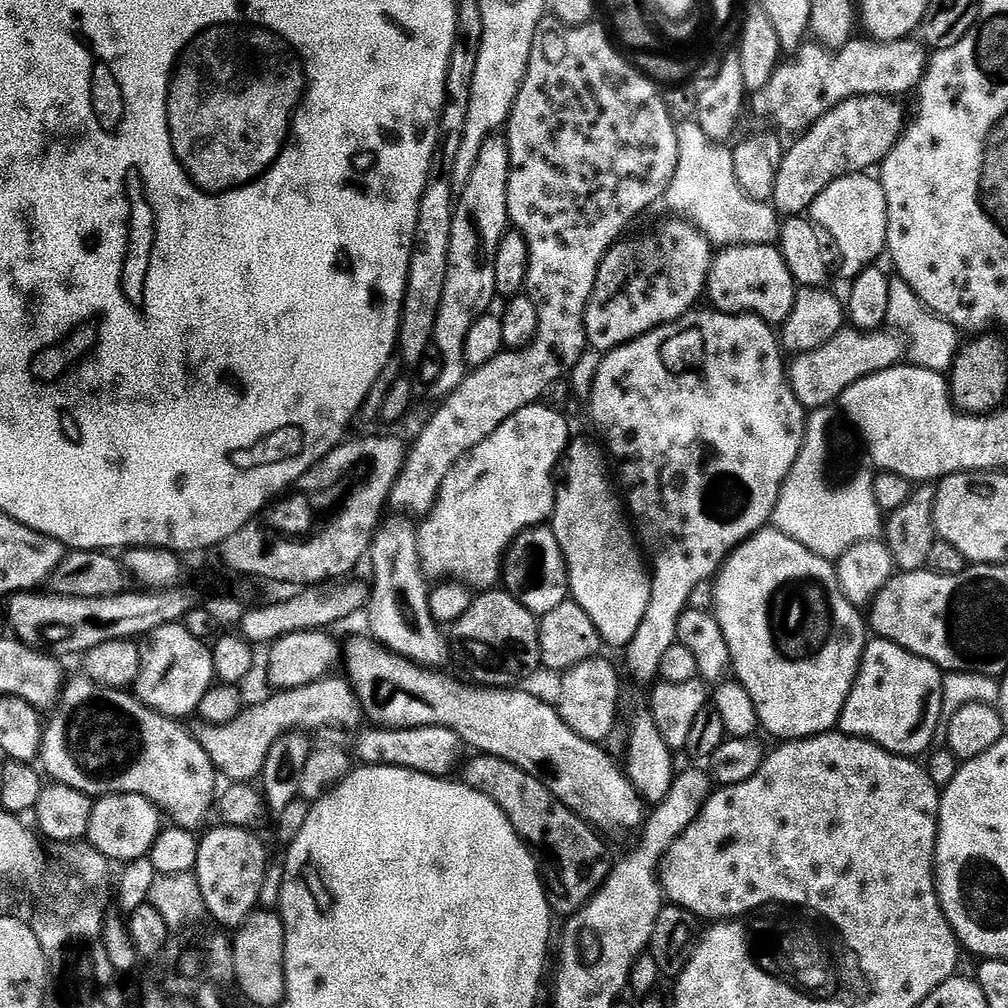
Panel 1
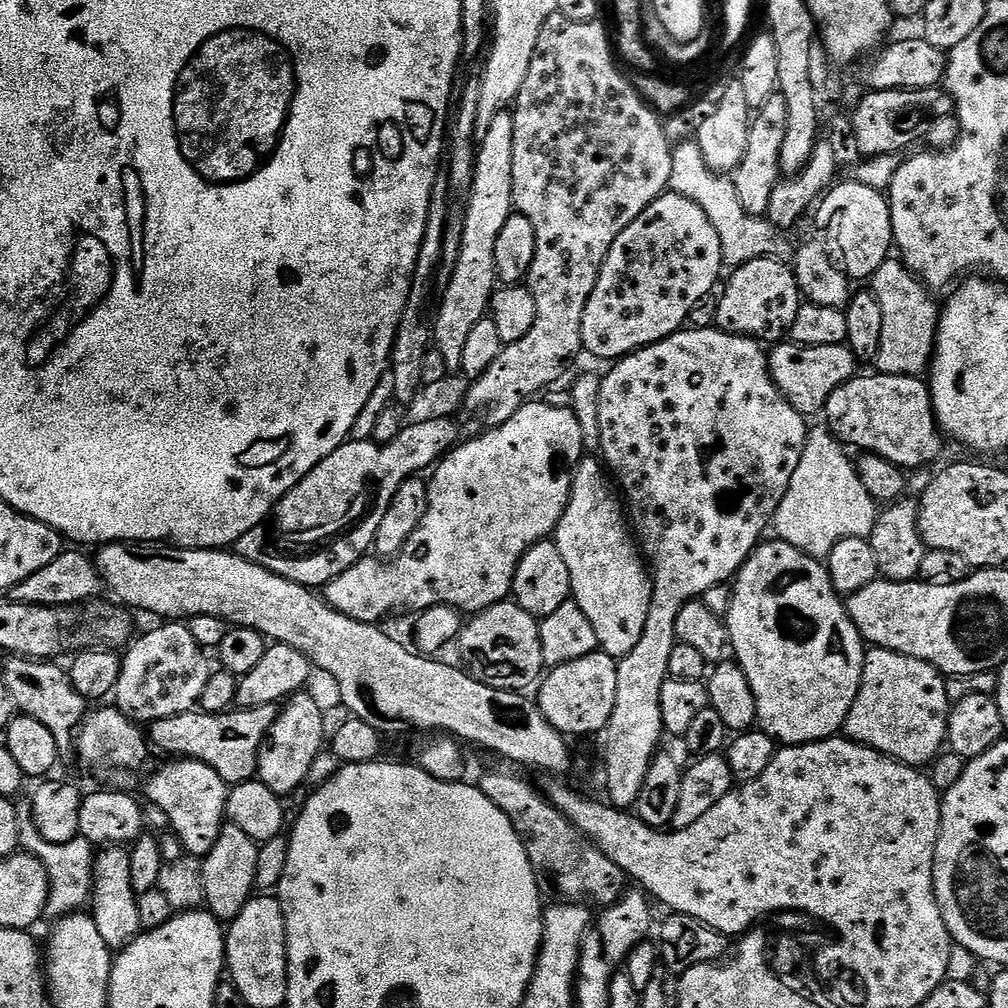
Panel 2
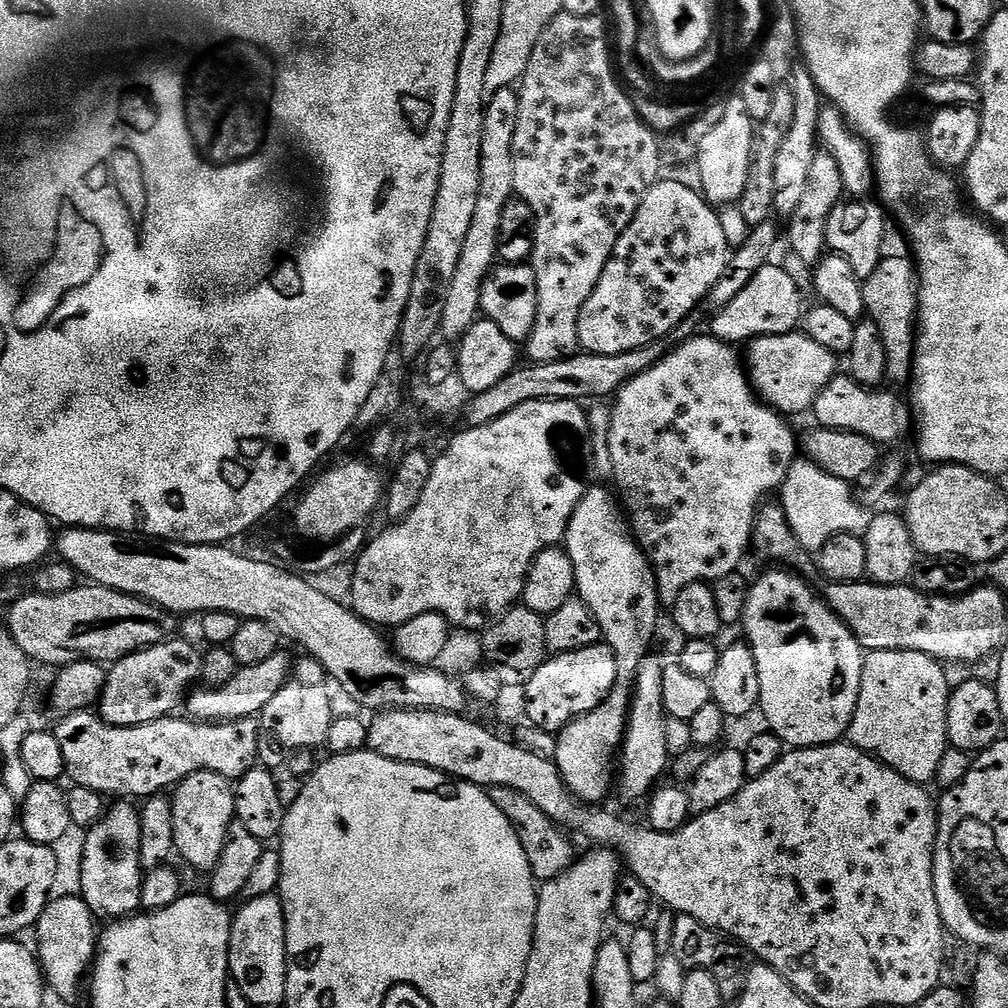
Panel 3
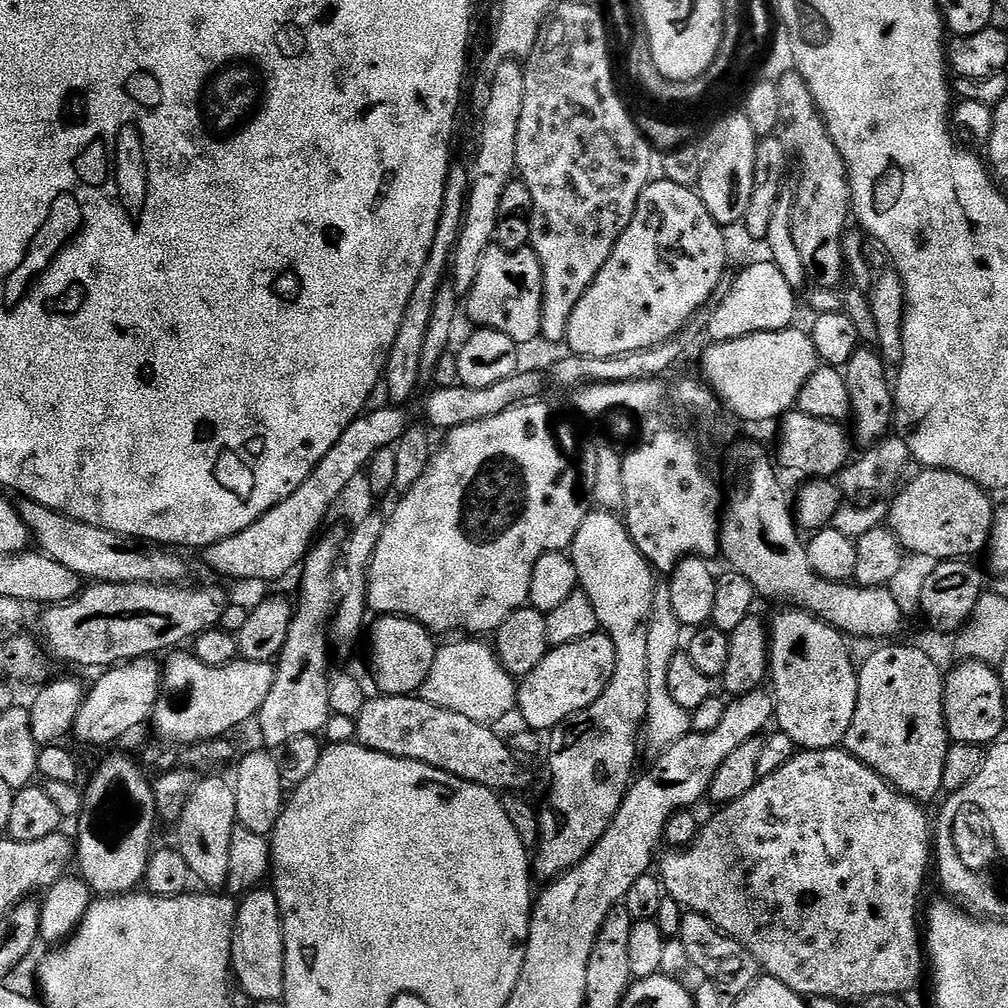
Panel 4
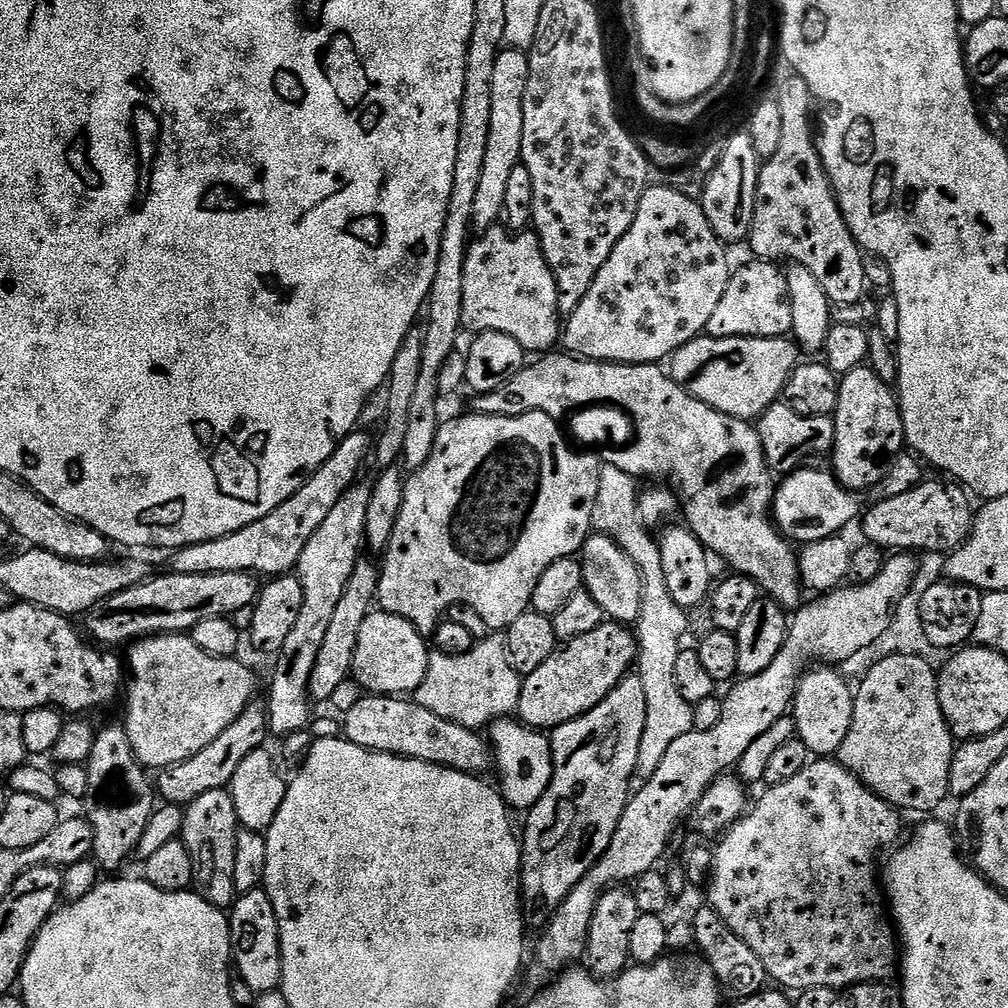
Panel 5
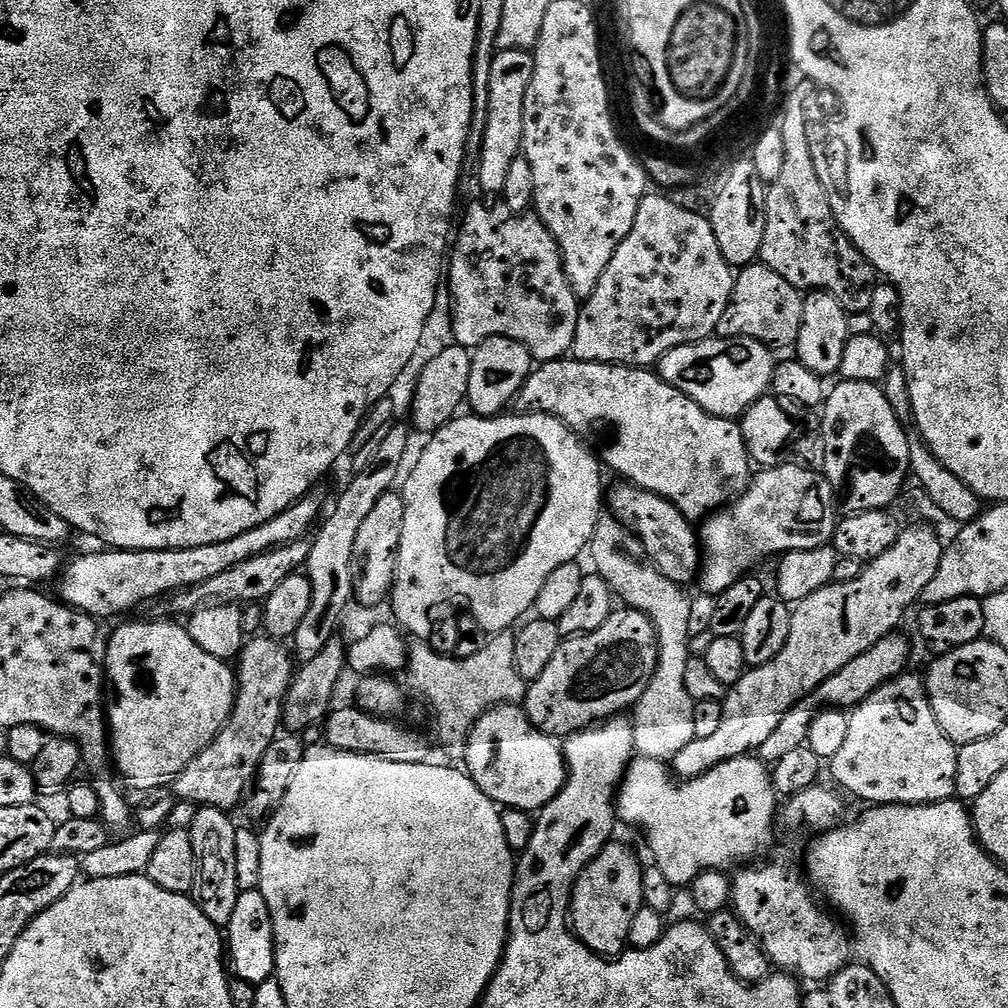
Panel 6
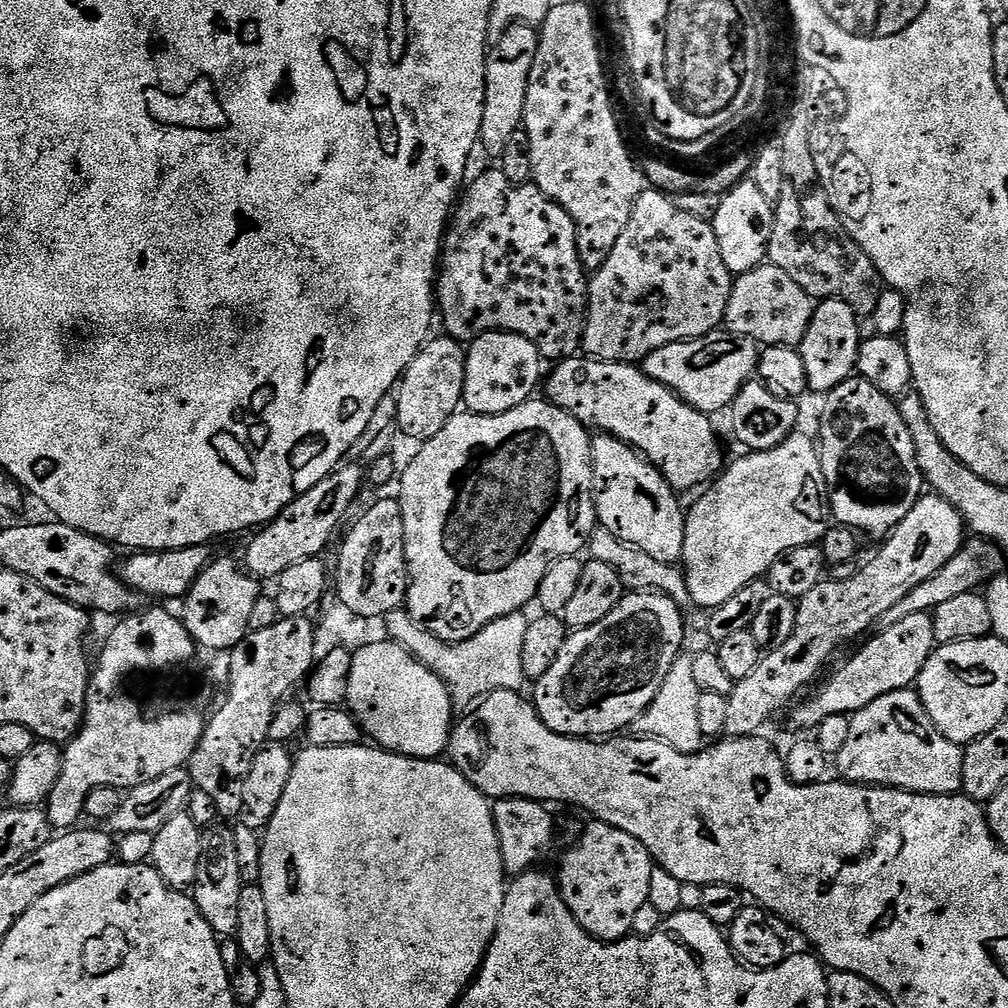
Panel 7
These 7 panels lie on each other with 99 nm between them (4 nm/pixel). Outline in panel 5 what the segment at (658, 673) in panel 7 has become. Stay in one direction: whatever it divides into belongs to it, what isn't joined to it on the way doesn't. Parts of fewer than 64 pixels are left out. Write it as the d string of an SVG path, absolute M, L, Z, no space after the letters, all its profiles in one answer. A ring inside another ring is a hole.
M615 622L600 624L590 634L574 638L563 646L557 647L556 653L534 674L523 677L520 685L520 707L518 716L529 728L551 730L571 720L577 720L586 714L618 682L633 671L638 660L638 645L631 627Z

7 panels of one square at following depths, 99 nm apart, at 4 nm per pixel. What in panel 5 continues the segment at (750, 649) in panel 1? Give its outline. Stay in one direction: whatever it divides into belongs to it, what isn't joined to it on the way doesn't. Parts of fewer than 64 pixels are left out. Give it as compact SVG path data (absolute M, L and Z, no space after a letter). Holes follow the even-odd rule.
M816 666L800 677L790 715L796 722L796 736L812 751L813 757L832 758L837 755L850 734L854 714L854 688L835 667Z

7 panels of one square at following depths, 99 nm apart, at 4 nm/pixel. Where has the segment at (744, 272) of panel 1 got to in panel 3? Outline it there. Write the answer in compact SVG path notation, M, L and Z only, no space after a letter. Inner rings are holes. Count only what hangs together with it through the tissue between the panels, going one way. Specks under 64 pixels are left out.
M769 262L754 278L730 306L715 313L711 317L711 335L722 341L724 344L733 346L743 345L745 342L757 340L759 336L781 336L787 332L797 331L802 320L802 307L800 308L802 295L794 281L786 274L786 270L776 262Z

